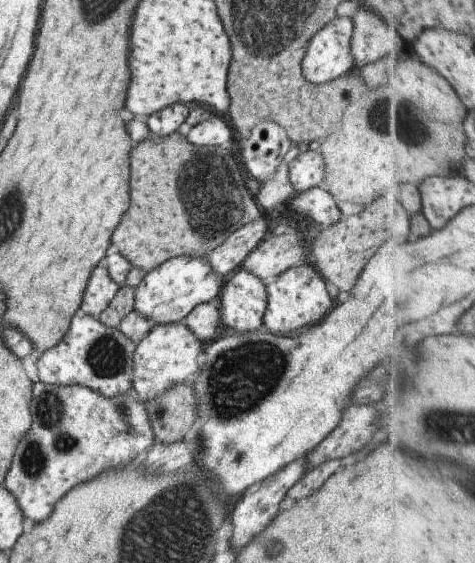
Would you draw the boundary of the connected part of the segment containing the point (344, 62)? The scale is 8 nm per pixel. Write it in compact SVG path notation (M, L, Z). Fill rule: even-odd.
M335 16L307 43L301 61L301 74L314 85L332 82L355 67L350 53L352 21Z

